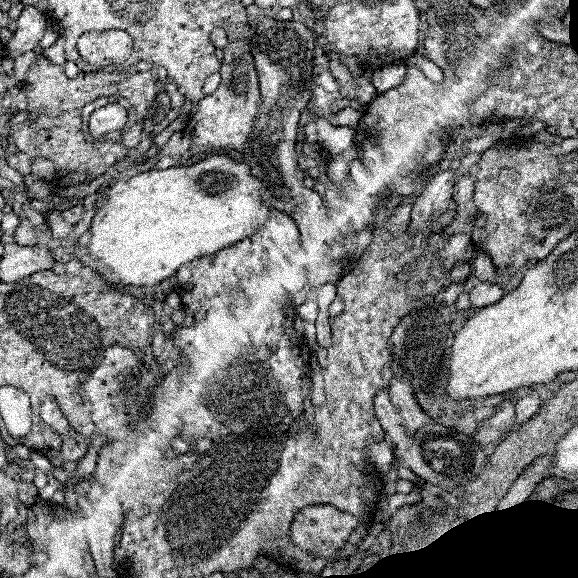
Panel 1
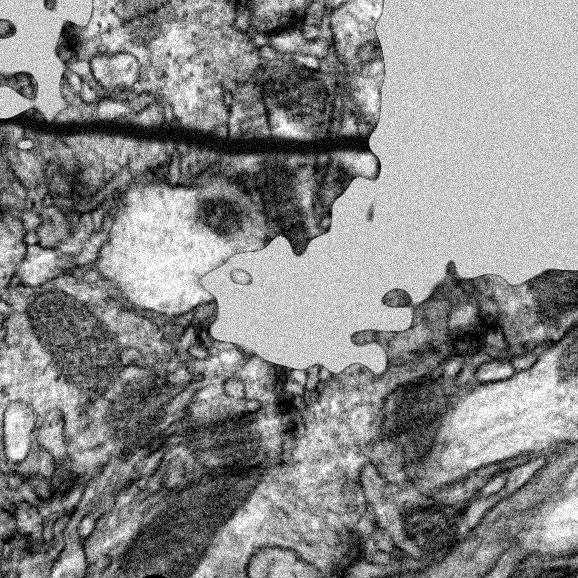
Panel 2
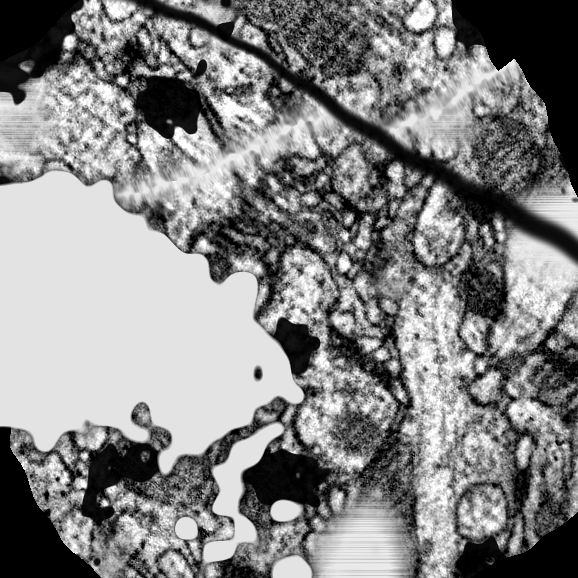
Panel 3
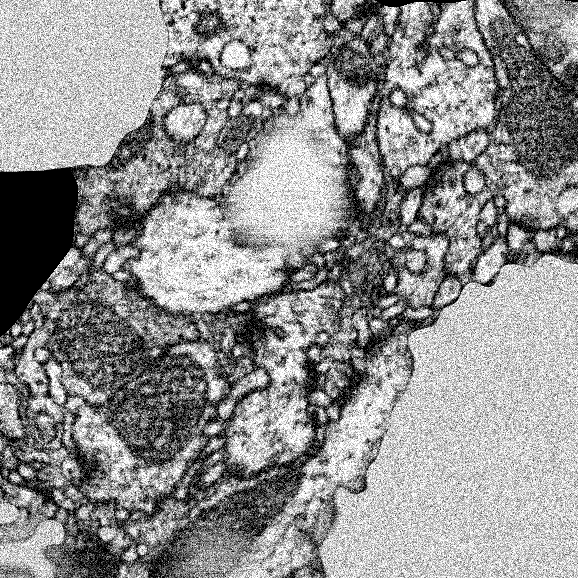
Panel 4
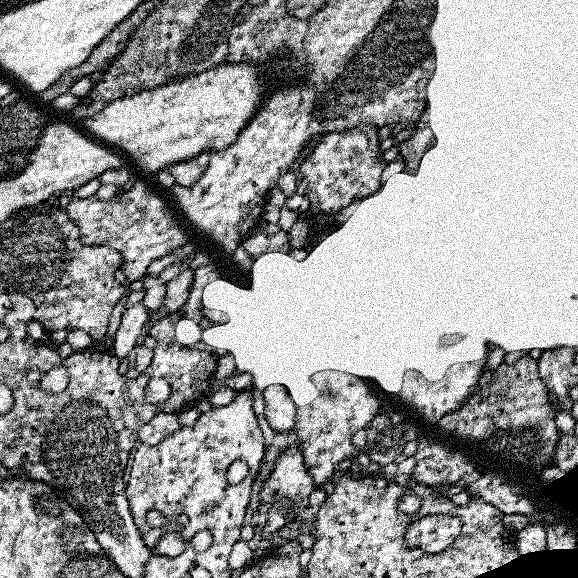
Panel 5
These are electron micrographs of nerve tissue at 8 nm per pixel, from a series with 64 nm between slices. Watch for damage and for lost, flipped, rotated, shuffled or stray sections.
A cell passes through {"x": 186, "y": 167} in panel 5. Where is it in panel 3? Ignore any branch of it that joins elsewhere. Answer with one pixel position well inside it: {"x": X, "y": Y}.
{"x": 475, "y": 329}

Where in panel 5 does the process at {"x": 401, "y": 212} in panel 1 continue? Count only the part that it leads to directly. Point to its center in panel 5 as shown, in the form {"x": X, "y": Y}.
{"x": 177, "y": 289}

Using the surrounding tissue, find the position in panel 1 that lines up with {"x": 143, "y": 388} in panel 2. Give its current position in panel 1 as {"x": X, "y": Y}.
{"x": 131, "y": 366}

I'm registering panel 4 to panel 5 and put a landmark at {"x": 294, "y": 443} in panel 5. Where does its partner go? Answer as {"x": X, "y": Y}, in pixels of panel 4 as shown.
{"x": 342, "y": 125}

